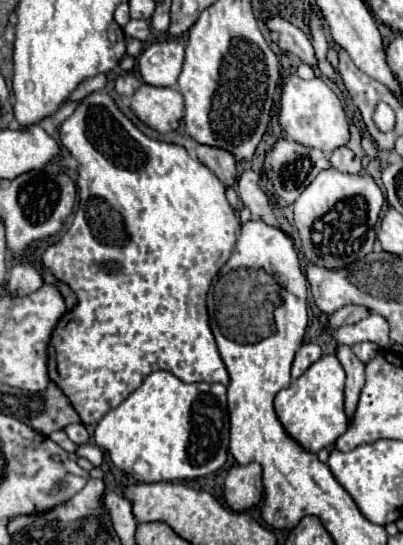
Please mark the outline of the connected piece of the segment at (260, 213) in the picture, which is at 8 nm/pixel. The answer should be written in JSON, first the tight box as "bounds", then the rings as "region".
{"bounds":[237,169,293,235],"region":[[[247,169],[247,171],[243,171],[243,173],[239,175],[239,179],[237,179],[237,193],[239,193],[241,201],[251,209],[253,219],[263,219],[265,223],[277,225],[277,227],[281,227],[285,233],[291,235],[291,233],[293,233],[291,225],[287,223],[285,217],[277,215],[277,213],[269,207],[267,195],[259,189],[257,183],[259,183],[259,175],[257,175],[253,169]]]}

